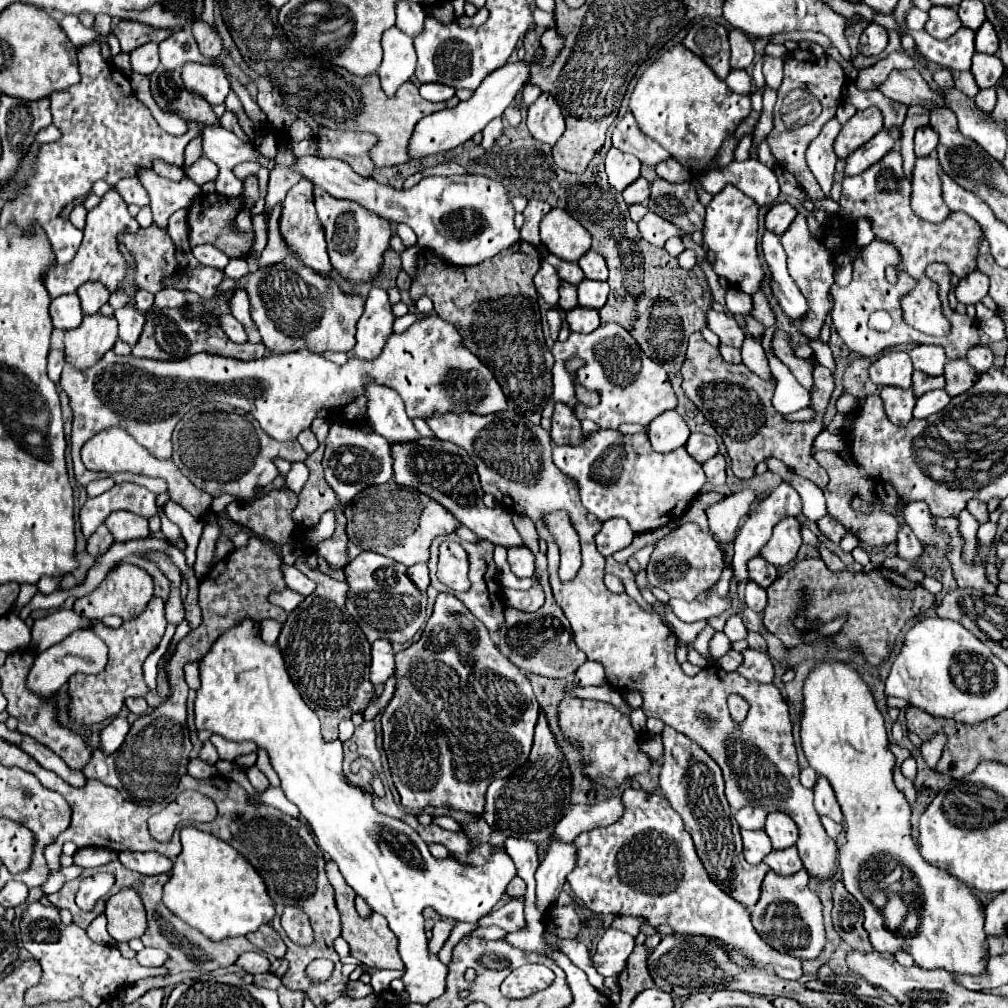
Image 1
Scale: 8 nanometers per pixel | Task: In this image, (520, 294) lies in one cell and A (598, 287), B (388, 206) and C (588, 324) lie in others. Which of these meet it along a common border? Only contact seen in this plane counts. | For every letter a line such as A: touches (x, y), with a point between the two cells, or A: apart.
A: apart
B: touches (467, 265)
C: apart

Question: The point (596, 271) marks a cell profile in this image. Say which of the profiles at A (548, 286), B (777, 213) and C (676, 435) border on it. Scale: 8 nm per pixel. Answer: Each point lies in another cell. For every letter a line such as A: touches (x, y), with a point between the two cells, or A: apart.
A: apart
B: apart
C: apart

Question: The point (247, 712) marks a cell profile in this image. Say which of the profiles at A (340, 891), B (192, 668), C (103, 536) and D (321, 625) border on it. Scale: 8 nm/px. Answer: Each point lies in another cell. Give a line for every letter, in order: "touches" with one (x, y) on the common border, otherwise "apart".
A: touches (395, 936)
B: touches (199, 675)
C: apart
D: touches (301, 696)

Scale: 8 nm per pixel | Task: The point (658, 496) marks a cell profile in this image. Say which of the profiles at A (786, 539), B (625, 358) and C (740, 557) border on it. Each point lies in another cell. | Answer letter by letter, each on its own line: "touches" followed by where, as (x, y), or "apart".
A: apart
B: touches (609, 428)
C: apart

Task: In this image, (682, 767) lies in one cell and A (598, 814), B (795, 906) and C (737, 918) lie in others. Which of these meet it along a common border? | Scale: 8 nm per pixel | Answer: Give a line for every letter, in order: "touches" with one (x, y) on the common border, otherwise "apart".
A: apart
B: touches (760, 890)
C: touches (699, 857)

